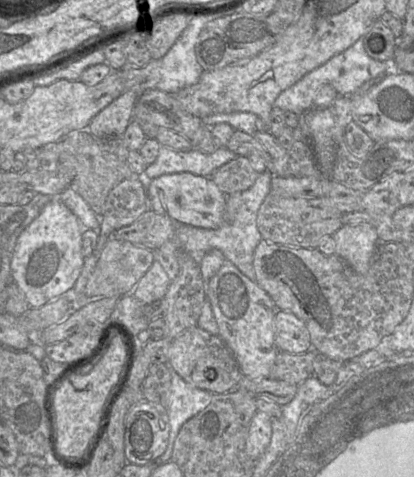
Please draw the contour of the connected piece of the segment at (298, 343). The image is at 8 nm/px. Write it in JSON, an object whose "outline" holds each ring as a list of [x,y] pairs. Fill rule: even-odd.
{"outline":[[[278,310],[275,316],[275,341],[280,352],[302,354],[312,349],[305,324],[291,312]]]}

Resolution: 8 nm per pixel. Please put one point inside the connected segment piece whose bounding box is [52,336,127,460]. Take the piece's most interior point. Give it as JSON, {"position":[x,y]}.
{"position":[80,403]}

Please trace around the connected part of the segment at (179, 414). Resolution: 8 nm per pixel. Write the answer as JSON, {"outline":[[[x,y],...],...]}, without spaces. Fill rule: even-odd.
{"outline":[[[168,362],[166,366],[171,375],[166,407],[170,426],[168,442],[174,442],[181,426],[202,411],[210,403],[214,394],[187,383]]]}

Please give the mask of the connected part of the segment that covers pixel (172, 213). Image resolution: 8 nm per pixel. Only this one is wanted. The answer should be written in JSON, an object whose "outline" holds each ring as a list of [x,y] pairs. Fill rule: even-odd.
{"outline":[[[192,173],[165,174],[147,182],[147,193],[150,209],[170,218],[178,225],[215,229],[225,220],[226,195],[211,177]]]}

